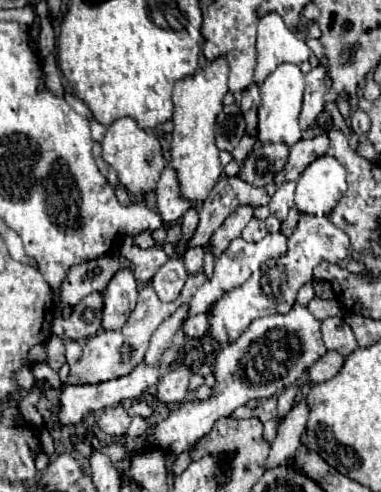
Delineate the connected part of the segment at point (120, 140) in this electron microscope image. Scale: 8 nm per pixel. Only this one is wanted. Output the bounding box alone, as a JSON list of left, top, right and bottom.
[102,117,166,195]

